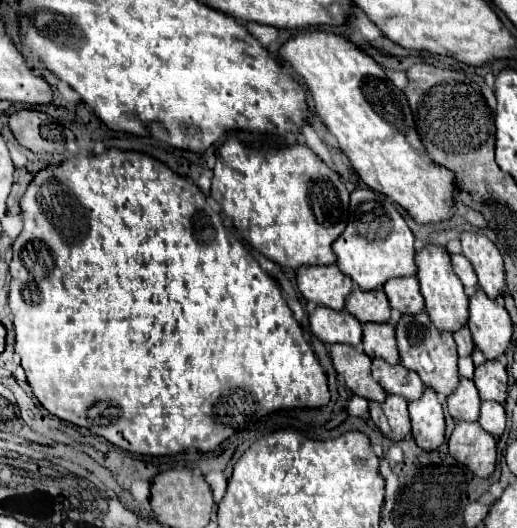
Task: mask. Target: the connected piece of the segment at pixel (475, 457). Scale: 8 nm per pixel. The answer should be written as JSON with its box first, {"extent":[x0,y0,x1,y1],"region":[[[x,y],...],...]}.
{"extent":[448,422,496,478],"region":[[[456,422],[448,448],[460,464],[480,478],[488,478],[496,468],[496,440],[478,422]]]}

